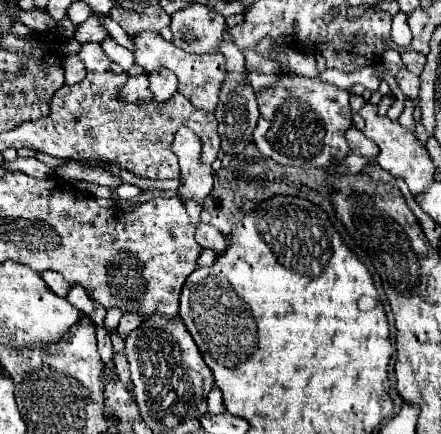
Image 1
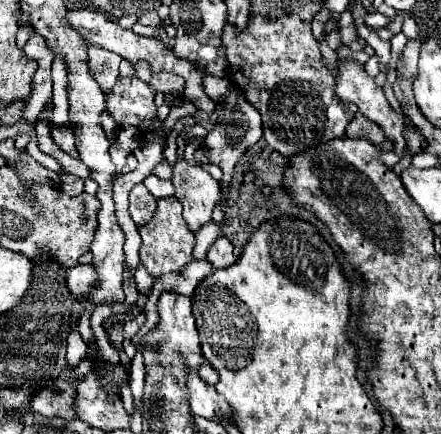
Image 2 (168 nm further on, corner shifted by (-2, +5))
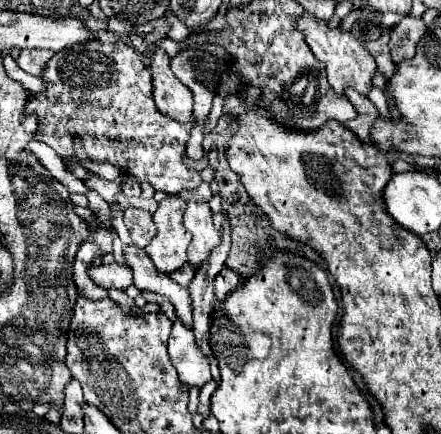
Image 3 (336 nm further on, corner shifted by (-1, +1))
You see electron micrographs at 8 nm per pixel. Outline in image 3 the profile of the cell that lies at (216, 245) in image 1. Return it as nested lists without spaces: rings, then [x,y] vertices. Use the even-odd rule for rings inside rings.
[[[228,269],[220,271],[220,275],[216,277],[216,297],[218,297],[220,301],[224,301],[228,293],[232,293],[232,291],[238,289],[238,283],[240,283],[238,277],[230,277],[230,279],[228,279]]]

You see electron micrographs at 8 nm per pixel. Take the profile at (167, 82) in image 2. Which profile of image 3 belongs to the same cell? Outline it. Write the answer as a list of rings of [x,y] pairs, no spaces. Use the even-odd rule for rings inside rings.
[[[158,51],[152,57],[152,85],[154,85],[154,101],[158,109],[164,115],[170,115],[170,119],[178,123],[194,123],[194,101],[192,101],[192,91],[176,79],[176,75],[170,69],[170,59],[166,57],[164,51]]]

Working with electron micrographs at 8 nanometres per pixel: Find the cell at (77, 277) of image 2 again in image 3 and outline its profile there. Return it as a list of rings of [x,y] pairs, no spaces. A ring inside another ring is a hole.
[[[112,263],[112,265],[102,265],[98,269],[90,269],[88,275],[104,289],[108,287],[116,287],[116,289],[126,289],[130,287],[132,281],[132,271],[126,265],[120,263]]]

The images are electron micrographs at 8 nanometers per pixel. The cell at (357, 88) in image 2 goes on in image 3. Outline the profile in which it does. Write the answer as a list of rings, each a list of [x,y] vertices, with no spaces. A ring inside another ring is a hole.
[[[302,11],[296,17],[296,29],[304,33],[304,39],[310,45],[316,59],[320,59],[326,65],[328,83],[336,93],[344,93],[346,87],[354,87],[362,95],[368,93],[368,89],[372,87],[372,73],[376,71],[376,63],[370,51],[362,45],[362,39],[354,37],[350,31],[342,31],[340,27],[328,27],[326,21],[318,21],[318,17],[310,11]]]

